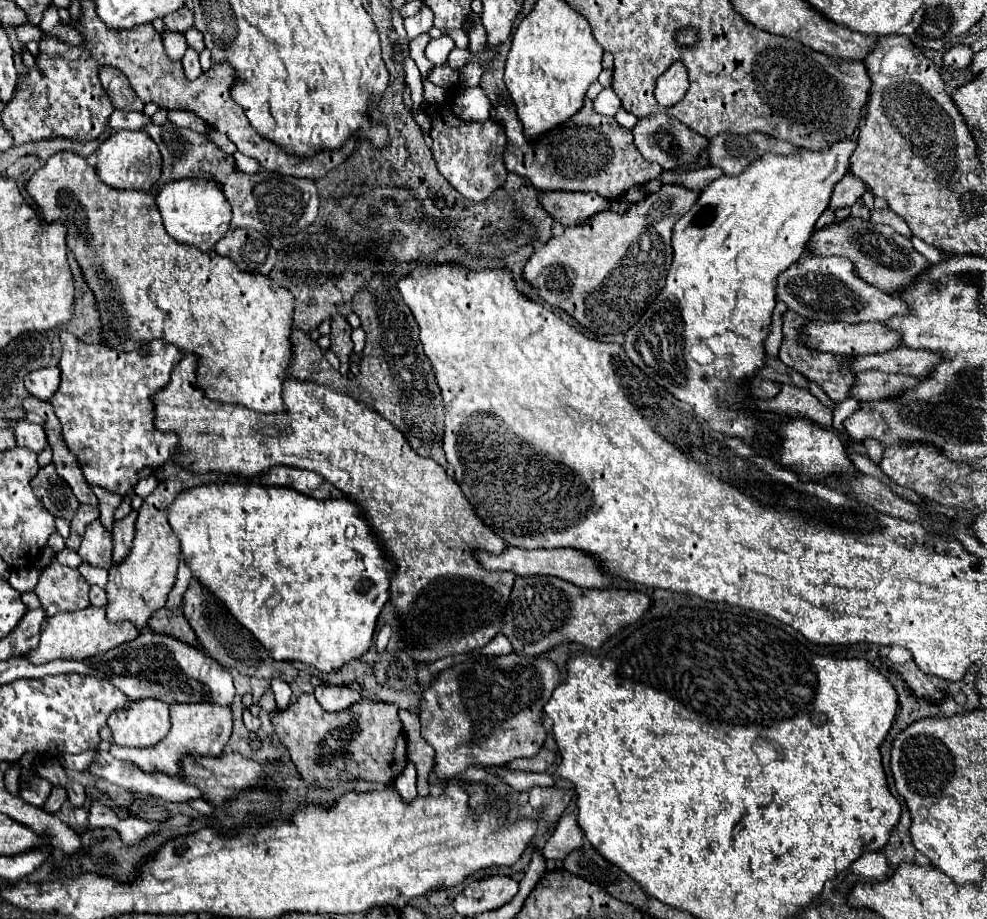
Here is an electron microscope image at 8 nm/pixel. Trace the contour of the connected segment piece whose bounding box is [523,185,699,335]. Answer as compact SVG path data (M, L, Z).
M663 185L659 189L659 193L653 193L649 197L645 197L643 201L635 203L627 215L617 215L613 211L603 211L603 213L597 213L593 215L591 221L583 223L583 225L575 225L575 227L565 227L565 231L559 235L559 237L551 237L539 251L535 251L529 261L525 263L525 271L523 271L523 277L525 281L535 287L539 291L539 295L553 307L559 307L563 311L567 311L579 325L583 325L585 329L589 329L591 333L595 335L619 335L619 333L625 333L629 327L633 327L641 315L647 311L647 307L655 301L655 297L659 295L659 291L665 287L665 277L667 277L667 271L671 267L671 261L673 261L673 247L671 247L671 227L675 225L675 221L679 219L679 215L683 215L685 211L689 211L695 201L697 201L699 193L697 191L689 191L689 189L683 189L679 185Z

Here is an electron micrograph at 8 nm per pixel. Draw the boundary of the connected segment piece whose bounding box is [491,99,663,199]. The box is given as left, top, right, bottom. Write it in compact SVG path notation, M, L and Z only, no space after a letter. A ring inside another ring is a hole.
M585 99L583 109L575 117L537 141L529 141L523 135L513 103L493 109L491 119L505 127L507 151L503 153L503 161L507 171L527 177L537 191L595 191L605 195L605 199L617 199L631 187L643 185L663 173L657 163L649 163L639 155L631 131L621 127L615 117L597 113L591 99Z

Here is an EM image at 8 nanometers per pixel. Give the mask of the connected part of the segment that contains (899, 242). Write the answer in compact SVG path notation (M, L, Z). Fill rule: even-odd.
M849 217L841 223L833 223L813 233L807 249L811 249L815 255L839 255L851 259L855 263L859 277L889 293L907 289L909 285L915 283L919 273L931 267L931 263L921 253L915 251L911 241L901 237L893 227L873 225L871 221L863 221L855 217Z

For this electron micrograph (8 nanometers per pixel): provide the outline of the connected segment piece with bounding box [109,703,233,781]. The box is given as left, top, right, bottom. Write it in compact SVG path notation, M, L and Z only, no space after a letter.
M173 703L173 705L169 705L169 709L171 709L171 731L161 743L157 743L155 747L149 747L149 749L129 749L129 747L111 745L111 749L109 749L111 755L121 761L131 761L145 773L161 771L179 781L183 781L181 759L185 755L191 755L191 757L197 757L197 755L199 757L209 757L209 755L219 757L221 755L225 743L231 737L231 729L233 729L229 707L221 707L215 703L187 703L187 705Z

